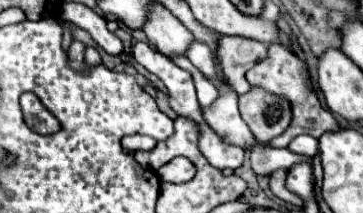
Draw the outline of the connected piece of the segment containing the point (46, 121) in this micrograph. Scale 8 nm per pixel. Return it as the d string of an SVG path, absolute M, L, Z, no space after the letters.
M22 95L20 105L24 111L26 125L32 131L48 135L48 133L56 133L60 129L58 119L50 111L46 111L46 107L40 103L40 99L36 95Z

